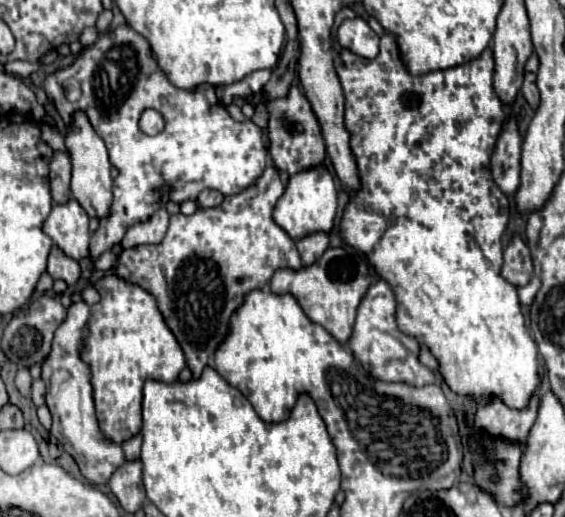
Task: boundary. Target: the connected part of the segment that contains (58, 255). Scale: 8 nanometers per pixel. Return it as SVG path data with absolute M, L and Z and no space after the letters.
M52 246L50 258L48 258L48 274L54 280L64 280L68 286L72 286L80 278L80 266L74 258L62 254L62 250L58 250L58 246Z

